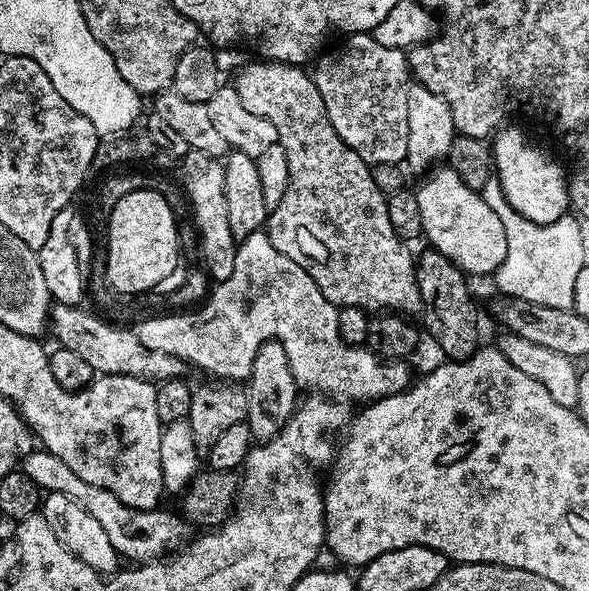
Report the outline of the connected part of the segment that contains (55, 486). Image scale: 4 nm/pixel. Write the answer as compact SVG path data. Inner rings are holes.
M34 448L23 459L23 472L27 476L31 476L31 480L35 480L35 484L41 487L42 491L63 492L63 496L71 496L71 500L75 500L75 504L83 504L83 508L87 508L87 513L107 531L107 537L110 538L111 545L117 549L118 555L122 559L130 558L130 563L144 564L164 559L170 552L182 549L190 541L190 523L186 522L180 513L174 512L172 514L171 511L164 510L164 508L156 510L136 510L131 508L127 504L123 504L123 500L119 500L119 496L115 496L115 492L111 492L107 488L99 488L99 484L87 484L87 480L79 480L79 476L75 476L75 472L71 472L71 468L67 468L67 464L63 464L63 460L59 460L59 456L55 456L49 450Z

